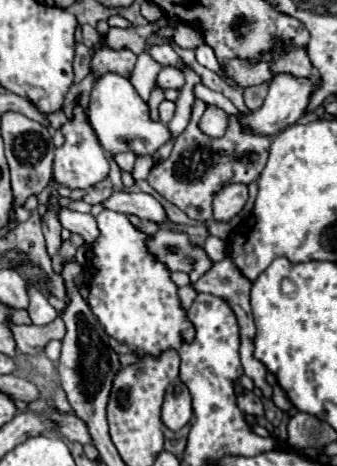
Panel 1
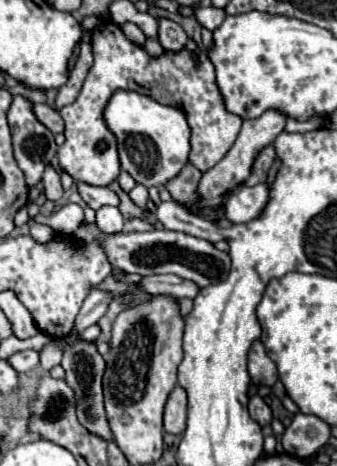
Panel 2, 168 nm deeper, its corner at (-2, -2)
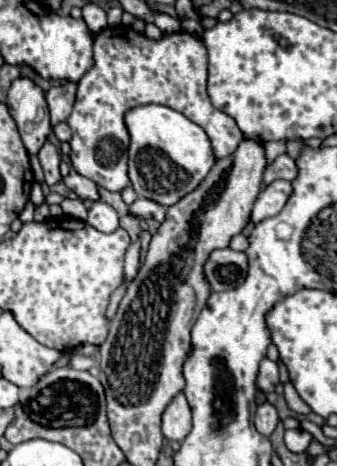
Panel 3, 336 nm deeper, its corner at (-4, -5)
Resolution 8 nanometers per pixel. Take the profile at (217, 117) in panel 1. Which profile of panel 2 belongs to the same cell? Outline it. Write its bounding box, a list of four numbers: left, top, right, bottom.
[57,20,241,186]

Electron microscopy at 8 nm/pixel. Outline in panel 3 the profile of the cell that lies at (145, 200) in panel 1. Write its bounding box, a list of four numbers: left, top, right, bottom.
[61,169,99,201]

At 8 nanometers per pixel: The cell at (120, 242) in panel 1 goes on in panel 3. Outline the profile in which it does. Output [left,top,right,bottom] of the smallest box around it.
[87,201,119,233]

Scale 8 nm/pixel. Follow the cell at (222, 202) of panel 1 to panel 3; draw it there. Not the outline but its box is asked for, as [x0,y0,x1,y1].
[251,181,293,223]

